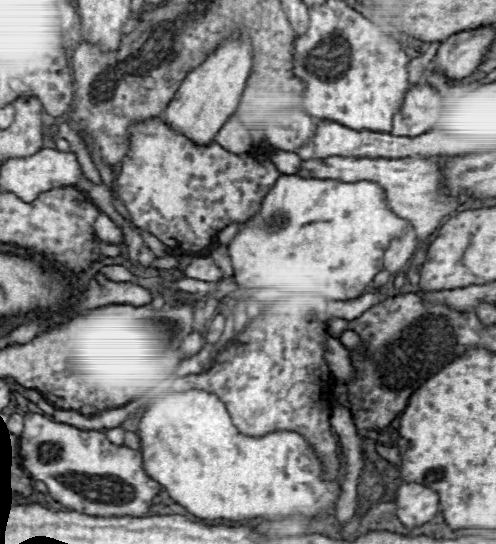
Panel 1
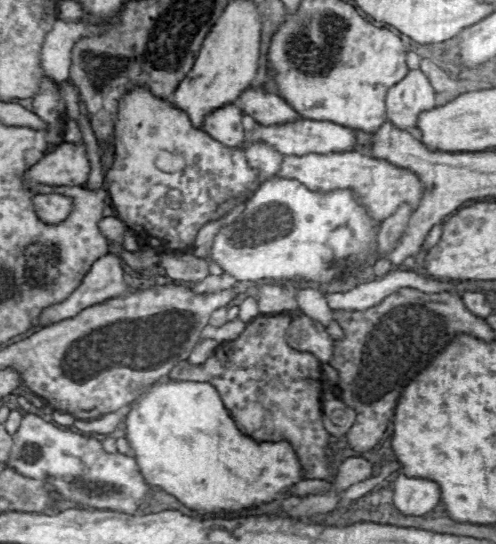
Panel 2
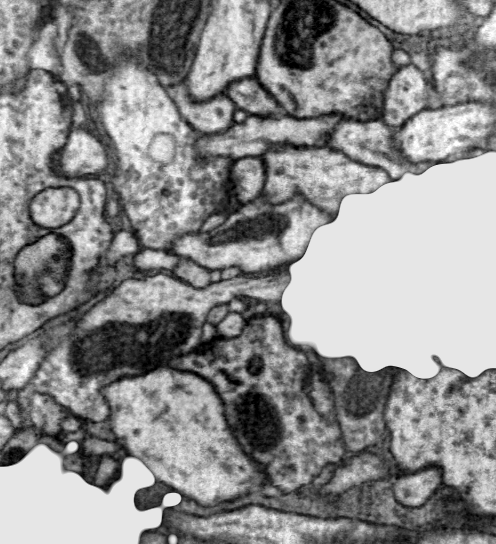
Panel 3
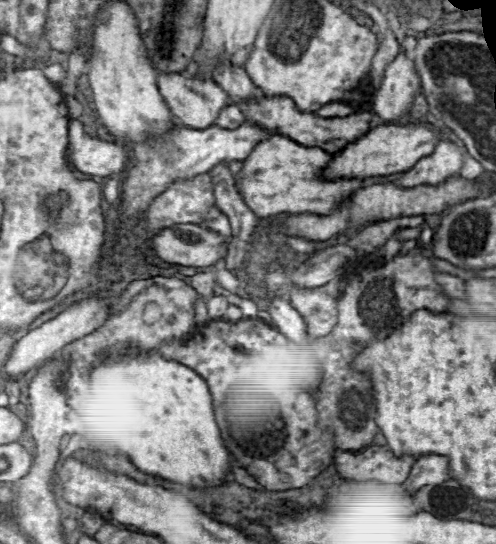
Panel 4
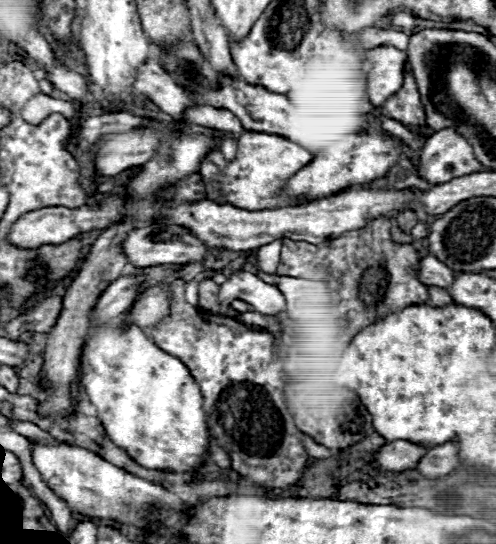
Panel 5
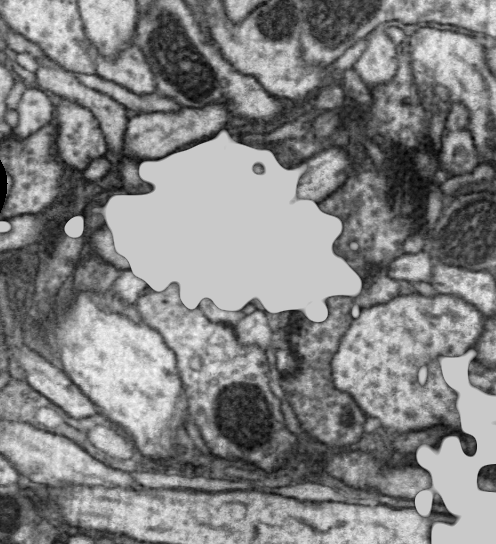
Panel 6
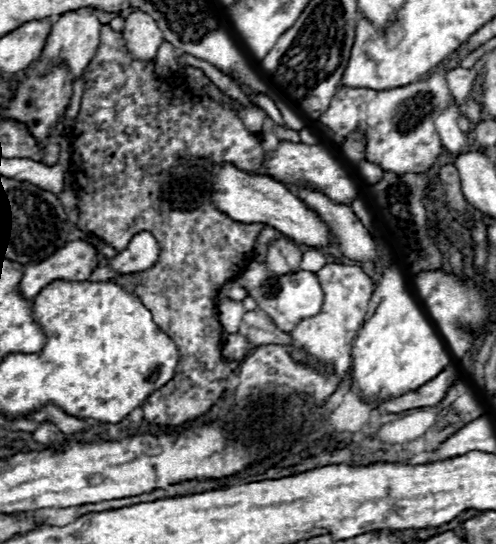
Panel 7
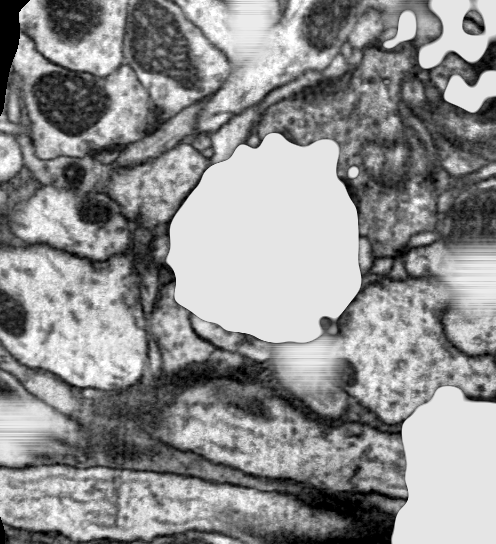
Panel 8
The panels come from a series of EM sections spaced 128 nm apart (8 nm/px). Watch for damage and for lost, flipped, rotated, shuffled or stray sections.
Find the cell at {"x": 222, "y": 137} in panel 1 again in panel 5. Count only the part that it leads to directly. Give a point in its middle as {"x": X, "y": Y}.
{"x": 161, "y": 89}

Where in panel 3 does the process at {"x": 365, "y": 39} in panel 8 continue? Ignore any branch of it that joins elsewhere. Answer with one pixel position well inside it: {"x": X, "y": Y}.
{"x": 406, "y": 94}

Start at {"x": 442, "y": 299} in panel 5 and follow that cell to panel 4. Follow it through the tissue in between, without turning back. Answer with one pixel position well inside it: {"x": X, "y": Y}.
{"x": 459, "y": 307}

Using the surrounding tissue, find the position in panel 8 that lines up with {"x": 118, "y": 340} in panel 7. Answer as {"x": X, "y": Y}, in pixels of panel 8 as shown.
{"x": 385, "y": 345}

